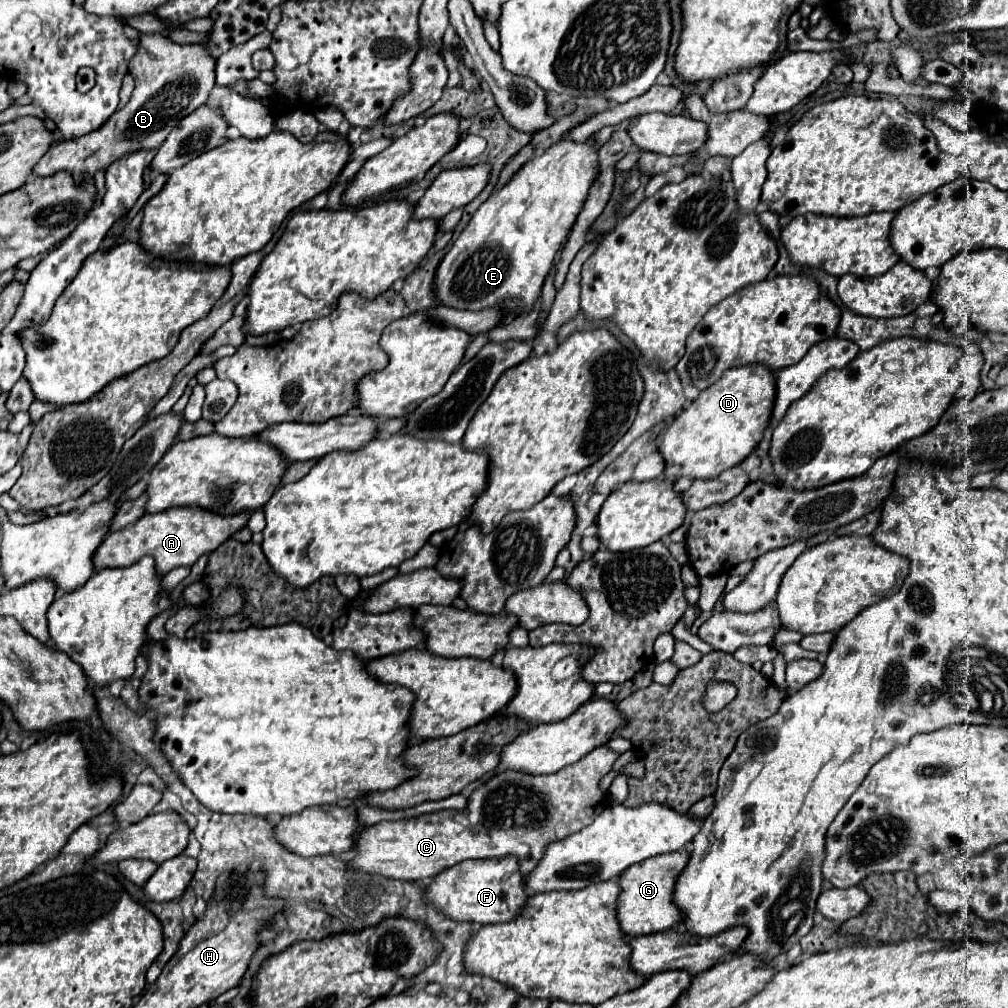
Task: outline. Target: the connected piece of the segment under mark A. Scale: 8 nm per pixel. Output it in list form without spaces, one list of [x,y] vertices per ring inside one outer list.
[[[172,508],[166,512],[156,512],[142,516],[130,528],[106,534],[104,542],[92,556],[94,568],[122,568],[138,562],[150,554],[156,562],[156,572],[160,576],[168,574],[178,566],[192,566],[204,552],[216,550],[224,540],[228,540],[236,530],[244,528],[248,522],[246,516],[214,516],[212,512],[202,512],[202,508]]]

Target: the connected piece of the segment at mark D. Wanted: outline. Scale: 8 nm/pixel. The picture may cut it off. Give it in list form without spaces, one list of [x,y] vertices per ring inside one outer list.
[[[758,364],[742,366],[742,368],[730,368],[730,372],[722,374],[722,380],[714,382],[710,388],[702,390],[700,396],[680,414],[674,418],[672,424],[666,426],[658,440],[658,452],[664,456],[666,468],[664,476],[668,480],[676,480],[680,476],[692,476],[692,478],[714,478],[726,468],[738,466],[760,442],[762,432],[768,426],[770,420],[770,408],[774,404],[774,374],[766,372],[766,368]]]

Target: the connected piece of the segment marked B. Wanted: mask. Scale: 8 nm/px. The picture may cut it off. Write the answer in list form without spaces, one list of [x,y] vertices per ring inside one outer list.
[[[142,34],[138,52],[136,52],[134,60],[130,62],[130,74],[136,82],[136,88],[134,88],[130,100],[126,102],[126,106],[116,110],[106,120],[106,124],[102,124],[94,132],[88,132],[88,134],[72,138],[72,140],[62,140],[62,138],[54,140],[54,144],[50,144],[48,152],[34,166],[34,176],[54,176],[56,172],[64,170],[74,178],[74,184],[84,184],[96,172],[106,170],[112,162],[120,160],[122,156],[128,156],[138,150],[156,150],[162,144],[162,140],[166,140],[166,136],[170,134],[174,124],[178,124],[184,116],[192,114],[196,108],[200,108],[206,102],[206,92],[210,92],[210,88],[216,84],[214,82],[214,58],[210,58],[208,52],[200,48],[200,44],[180,46],[180,44],[170,42],[162,34]]]

